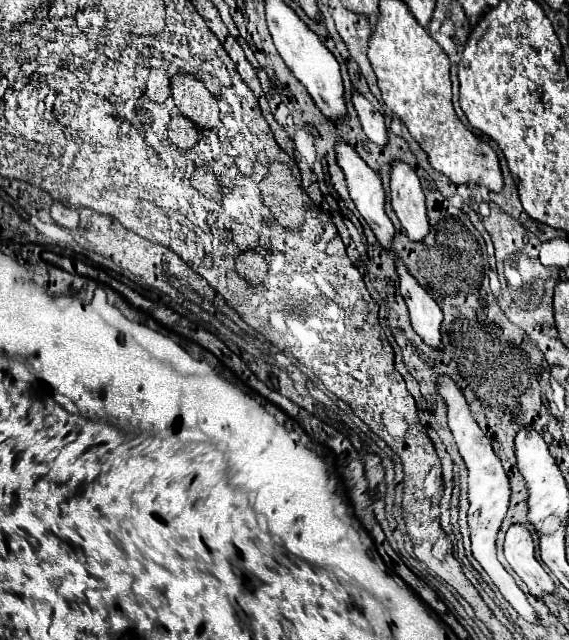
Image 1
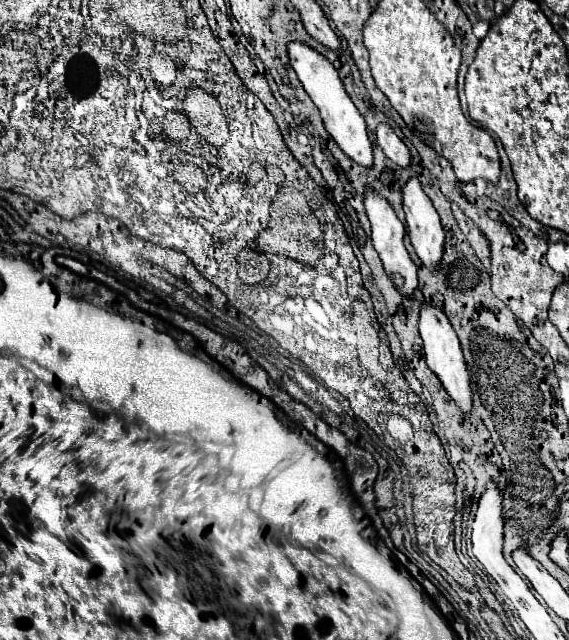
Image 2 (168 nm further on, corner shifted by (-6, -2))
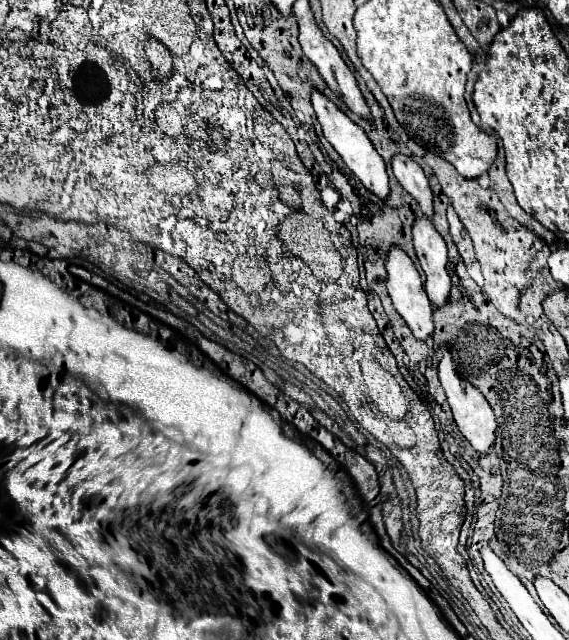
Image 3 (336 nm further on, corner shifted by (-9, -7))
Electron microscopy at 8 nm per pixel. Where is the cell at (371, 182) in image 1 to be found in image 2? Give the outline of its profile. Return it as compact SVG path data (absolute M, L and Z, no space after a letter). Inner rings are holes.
M370 186L366 188L366 194L364 194L364 208L366 208L368 220L372 224L372 244L374 244L376 252L378 252L382 264L384 264L386 274L402 290L402 294L412 294L412 290L418 286L418 278L416 278L418 268L414 266L408 250L404 248L404 234L406 234L404 224L398 220L390 202Z

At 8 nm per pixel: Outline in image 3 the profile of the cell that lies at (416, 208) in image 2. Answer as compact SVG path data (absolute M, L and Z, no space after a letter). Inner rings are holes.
M419 217L413 225L413 243L419 265L425 273L425 291L435 309L443 307L449 299L451 277L447 273L447 245L435 231L431 219Z

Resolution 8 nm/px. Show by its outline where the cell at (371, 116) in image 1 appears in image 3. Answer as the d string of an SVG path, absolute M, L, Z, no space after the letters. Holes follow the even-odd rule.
M395 155L393 159L393 173L399 181L399 185L411 193L411 197L415 197L421 213L425 217L433 217L433 193L429 187L429 181L423 173L423 169L405 155Z

